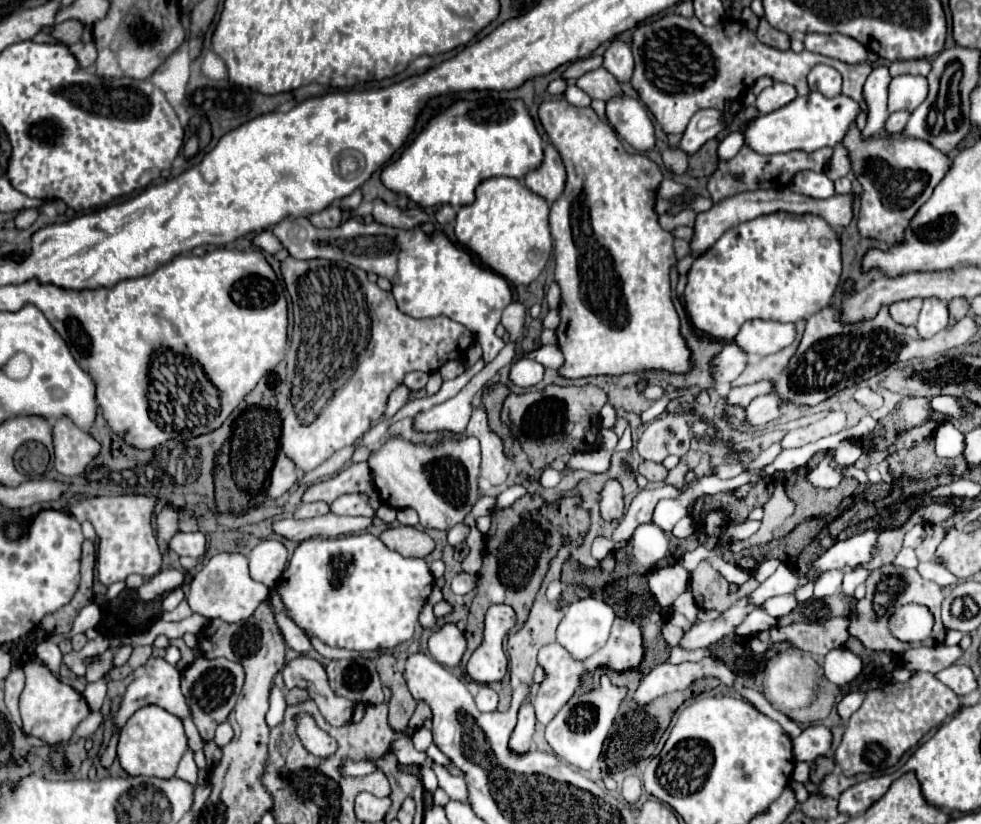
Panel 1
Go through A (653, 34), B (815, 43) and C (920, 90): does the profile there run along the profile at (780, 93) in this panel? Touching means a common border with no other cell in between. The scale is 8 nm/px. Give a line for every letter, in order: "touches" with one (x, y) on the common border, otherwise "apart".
A: touches (790, 84)
B: apart
C: apart

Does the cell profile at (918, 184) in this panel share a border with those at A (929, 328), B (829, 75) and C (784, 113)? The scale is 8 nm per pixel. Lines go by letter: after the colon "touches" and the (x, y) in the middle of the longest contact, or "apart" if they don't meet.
A: apart
B: apart
C: touches (845, 132)

